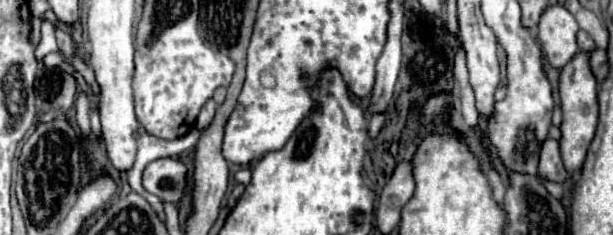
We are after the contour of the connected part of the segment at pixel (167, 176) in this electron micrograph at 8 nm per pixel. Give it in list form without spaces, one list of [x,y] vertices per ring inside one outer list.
[[[157,159],[143,171],[143,187],[161,201],[177,203],[185,189],[185,165],[177,159]]]

